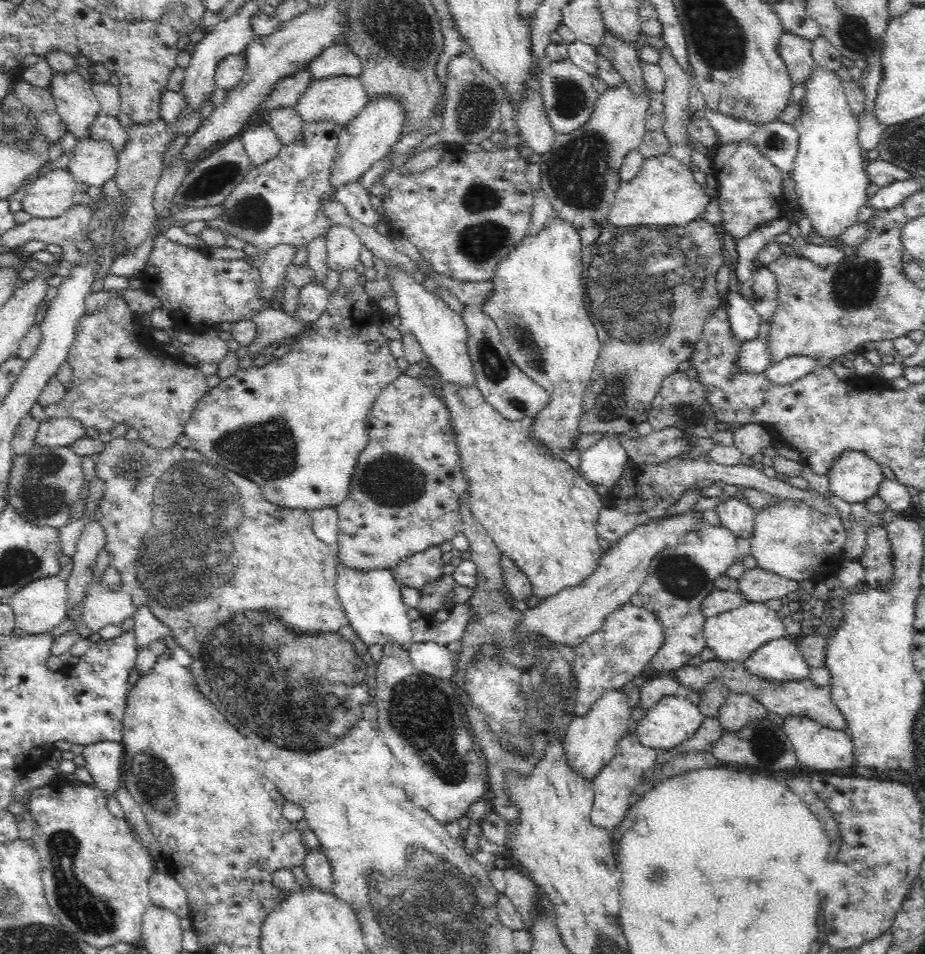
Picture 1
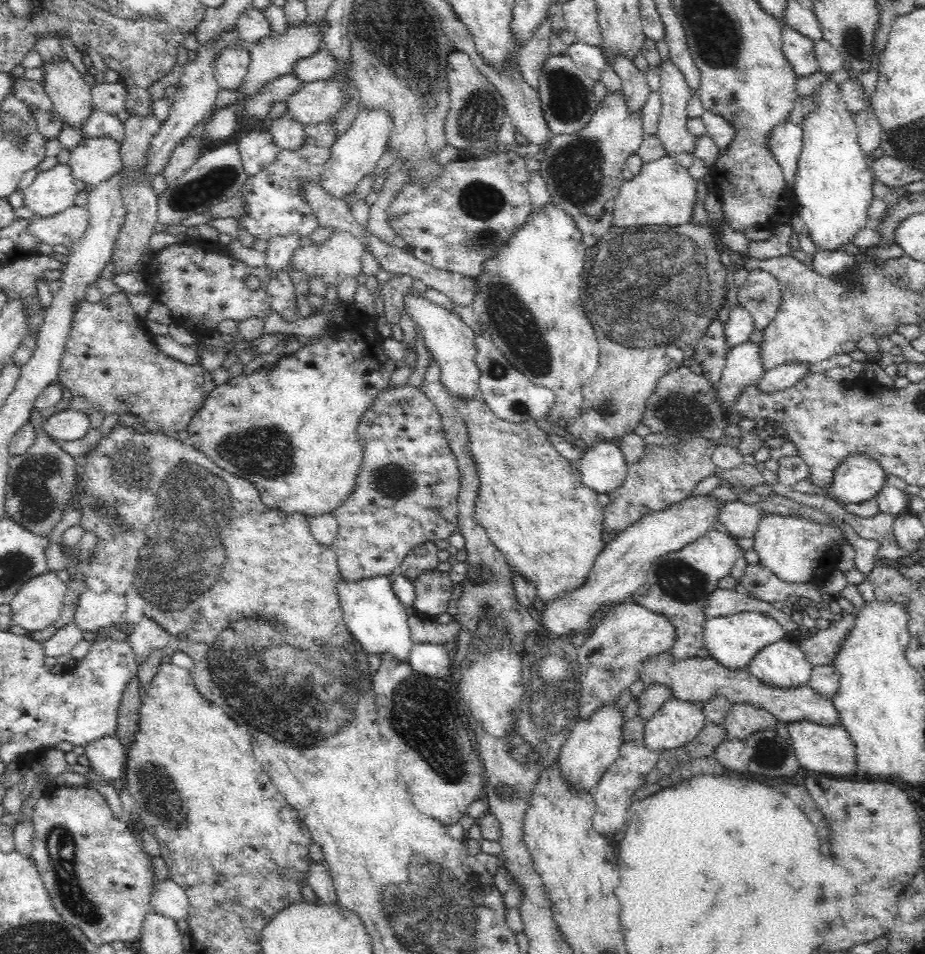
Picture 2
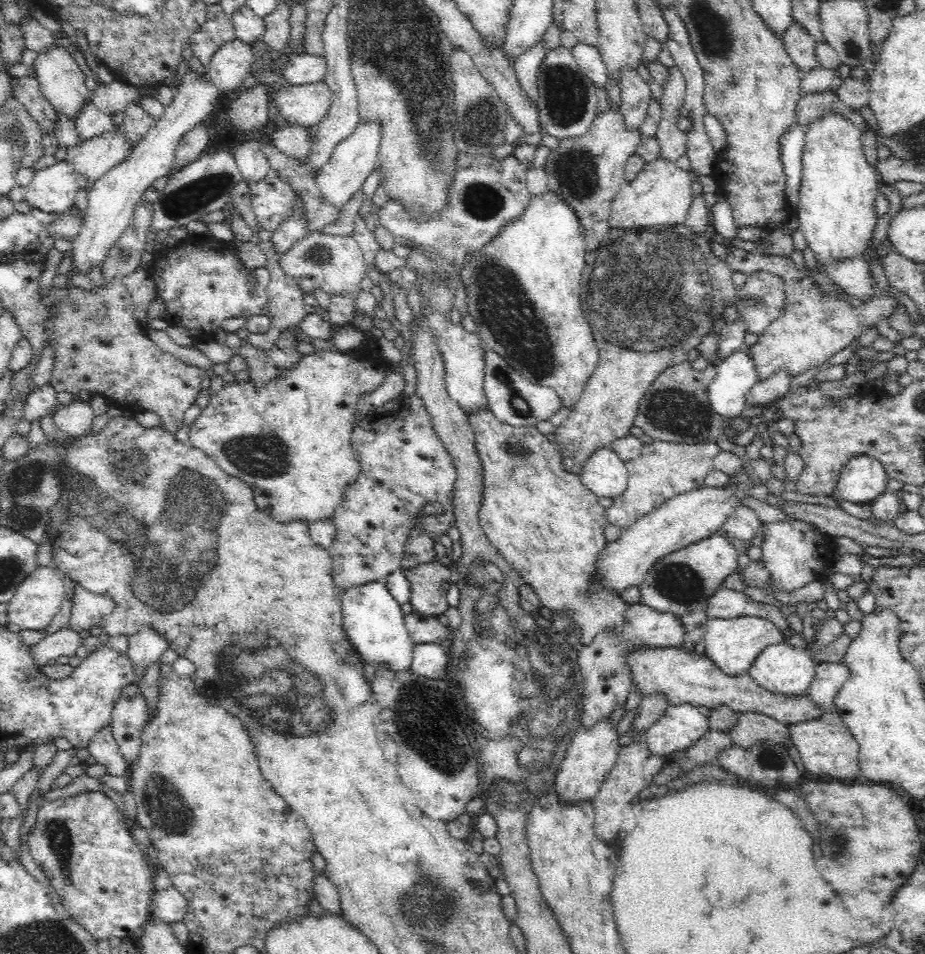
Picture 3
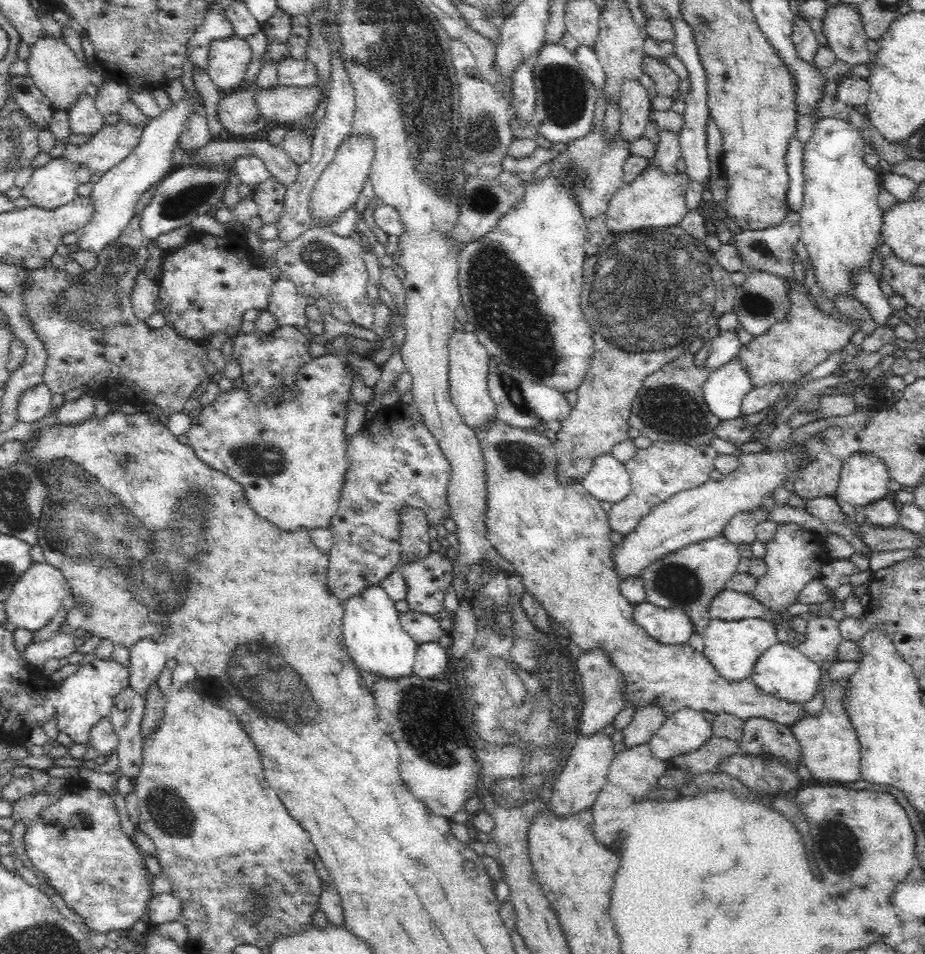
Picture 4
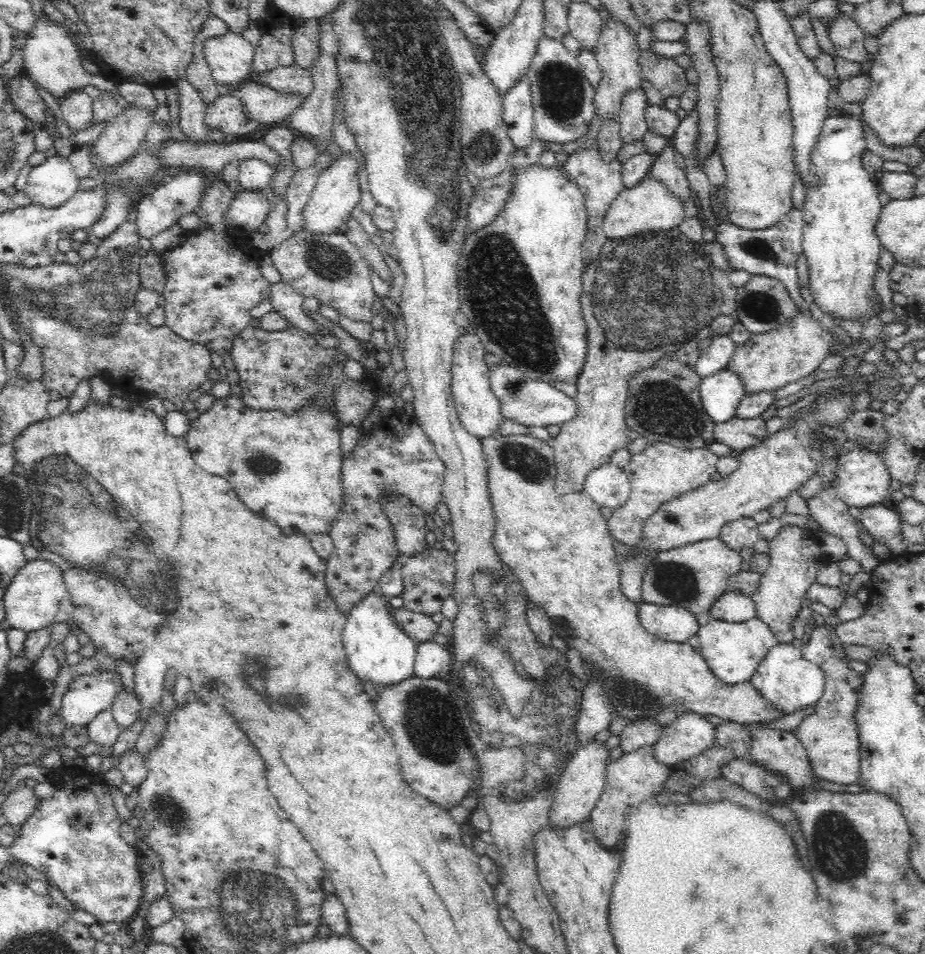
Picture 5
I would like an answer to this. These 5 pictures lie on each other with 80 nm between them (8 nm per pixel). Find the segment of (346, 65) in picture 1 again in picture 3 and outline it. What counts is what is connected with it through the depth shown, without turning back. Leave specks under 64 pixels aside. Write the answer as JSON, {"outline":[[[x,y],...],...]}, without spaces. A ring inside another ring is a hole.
{"outline":[[[302,53],[302,56],[288,56],[284,60],[284,72],[281,78],[285,84],[302,86],[324,81],[327,70],[325,59]]]}

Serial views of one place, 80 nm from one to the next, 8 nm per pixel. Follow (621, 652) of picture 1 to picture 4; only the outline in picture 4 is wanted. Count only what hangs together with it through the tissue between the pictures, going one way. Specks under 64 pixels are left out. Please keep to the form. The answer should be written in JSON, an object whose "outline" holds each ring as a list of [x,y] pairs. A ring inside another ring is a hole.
{"outline":[[[644,601],[635,605],[633,615],[647,636],[664,645],[685,644],[694,633],[689,616],[679,608],[660,608]],[[601,648],[580,654],[575,664],[583,687],[583,708],[577,722],[578,734],[589,737],[595,732],[602,731],[604,726],[612,724],[618,712],[625,708],[625,681],[622,680],[622,675],[613,662],[609,660],[609,654]]]}

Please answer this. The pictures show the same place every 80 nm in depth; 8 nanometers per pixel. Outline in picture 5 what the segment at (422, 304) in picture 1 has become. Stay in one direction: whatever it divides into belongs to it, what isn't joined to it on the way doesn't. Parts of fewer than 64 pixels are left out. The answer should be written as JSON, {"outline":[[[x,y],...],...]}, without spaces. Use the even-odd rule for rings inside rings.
{"outline":[[[466,333],[455,342],[451,366],[451,393],[459,414],[461,426],[479,439],[489,437],[498,431],[506,418],[501,415],[501,404],[492,392],[489,381],[489,368],[484,360],[486,347],[478,335]]]}

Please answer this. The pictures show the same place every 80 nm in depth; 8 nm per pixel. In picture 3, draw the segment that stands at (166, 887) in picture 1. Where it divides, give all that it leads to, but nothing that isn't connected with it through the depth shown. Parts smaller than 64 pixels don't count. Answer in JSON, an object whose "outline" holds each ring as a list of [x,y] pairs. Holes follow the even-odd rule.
{"outline":[[[176,888],[155,891],[150,904],[150,917],[166,923],[181,922],[186,914],[187,903]]]}

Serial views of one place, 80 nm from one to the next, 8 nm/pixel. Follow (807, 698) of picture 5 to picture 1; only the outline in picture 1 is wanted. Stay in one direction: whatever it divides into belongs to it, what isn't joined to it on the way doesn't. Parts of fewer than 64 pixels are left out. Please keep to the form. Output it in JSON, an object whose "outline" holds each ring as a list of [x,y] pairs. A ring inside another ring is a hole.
{"outline":[[[784,637],[762,645],[744,666],[751,674],[779,684],[806,680],[811,670],[800,650]]]}

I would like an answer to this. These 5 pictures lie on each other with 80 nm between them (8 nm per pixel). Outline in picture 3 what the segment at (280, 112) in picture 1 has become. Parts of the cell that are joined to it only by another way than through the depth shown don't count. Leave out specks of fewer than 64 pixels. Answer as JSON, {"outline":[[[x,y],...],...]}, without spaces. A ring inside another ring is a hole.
{"outline":[[[286,123],[282,128],[276,127],[271,134],[272,145],[290,158],[306,161],[312,148],[312,138],[308,128],[296,123]]]}

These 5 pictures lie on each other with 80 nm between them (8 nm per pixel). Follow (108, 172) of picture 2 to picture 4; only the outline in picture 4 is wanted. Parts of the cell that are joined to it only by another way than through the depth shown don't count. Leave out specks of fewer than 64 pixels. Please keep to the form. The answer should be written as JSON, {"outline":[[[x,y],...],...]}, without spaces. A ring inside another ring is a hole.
{"outline":[[[121,118],[115,124],[100,129],[84,146],[65,144],[62,158],[74,165],[86,165],[96,178],[134,152],[142,133],[142,126],[127,123]]]}

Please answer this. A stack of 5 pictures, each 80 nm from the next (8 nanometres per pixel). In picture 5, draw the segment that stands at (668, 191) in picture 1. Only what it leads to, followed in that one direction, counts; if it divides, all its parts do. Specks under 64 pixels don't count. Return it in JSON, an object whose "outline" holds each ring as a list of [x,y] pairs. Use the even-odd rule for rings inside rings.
{"outline":[[[652,175],[634,188],[624,189],[613,201],[603,223],[607,239],[621,239],[646,232],[668,232],[671,229],[678,229],[684,221],[685,214],[680,198],[671,196],[662,182],[655,180]]]}

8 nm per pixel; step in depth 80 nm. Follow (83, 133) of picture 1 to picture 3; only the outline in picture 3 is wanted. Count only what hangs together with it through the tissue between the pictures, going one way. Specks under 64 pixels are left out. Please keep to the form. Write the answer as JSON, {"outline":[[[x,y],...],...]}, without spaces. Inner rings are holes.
{"outline":[[[52,42],[48,48],[36,53],[31,68],[34,71],[34,78],[38,81],[40,92],[48,99],[57,113],[71,119],[74,118],[84,106],[84,102],[89,99],[90,94],[84,83],[86,82],[85,74],[70,55],[70,48],[66,44],[61,46]]]}

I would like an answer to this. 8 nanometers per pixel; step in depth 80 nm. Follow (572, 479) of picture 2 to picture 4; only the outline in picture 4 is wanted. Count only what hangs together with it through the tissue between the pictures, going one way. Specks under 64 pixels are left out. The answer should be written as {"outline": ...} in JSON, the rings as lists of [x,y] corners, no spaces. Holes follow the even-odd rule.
{"outline":[[[492,424],[490,428],[482,430],[482,432],[475,432],[477,439],[479,440],[481,451],[485,460],[485,471],[487,476],[487,511],[486,528],[488,540],[494,545],[494,548],[498,551],[498,554],[502,558],[506,559],[508,563],[513,564],[514,570],[520,575],[522,584],[524,585],[525,592],[530,593],[542,608],[546,610],[549,618],[554,620],[558,625],[558,631],[562,633],[568,633],[568,641],[574,643],[580,650],[586,652],[587,650],[599,649],[605,650],[606,654],[609,654],[609,660],[616,666],[617,671],[621,673],[622,680],[625,681],[625,707],[632,706],[633,712],[638,709],[646,708],[646,706],[658,706],[664,715],[670,717],[671,714],[678,712],[680,709],[692,708],[695,711],[712,712],[716,716],[722,713],[730,714],[732,716],[740,718],[746,722],[750,717],[762,717],[762,719],[771,720],[778,724],[787,726],[794,725],[805,714],[803,704],[790,704],[788,701],[778,700],[776,697],[771,696],[769,693],[763,692],[760,688],[754,685],[751,677],[745,678],[741,681],[727,681],[718,675],[713,665],[703,656],[702,653],[696,652],[688,644],[661,644],[658,641],[654,641],[647,633],[643,631],[641,627],[635,624],[633,610],[635,605],[629,602],[629,600],[622,596],[619,589],[621,579],[619,574],[615,570],[615,562],[612,559],[613,545],[610,541],[610,527],[607,514],[598,503],[598,499],[595,499],[581,483],[572,481],[561,481],[557,476],[557,454],[554,443],[549,439],[544,438],[543,435],[536,434],[535,430],[526,432],[526,430],[520,430],[511,426],[498,426],[498,424]]]}

